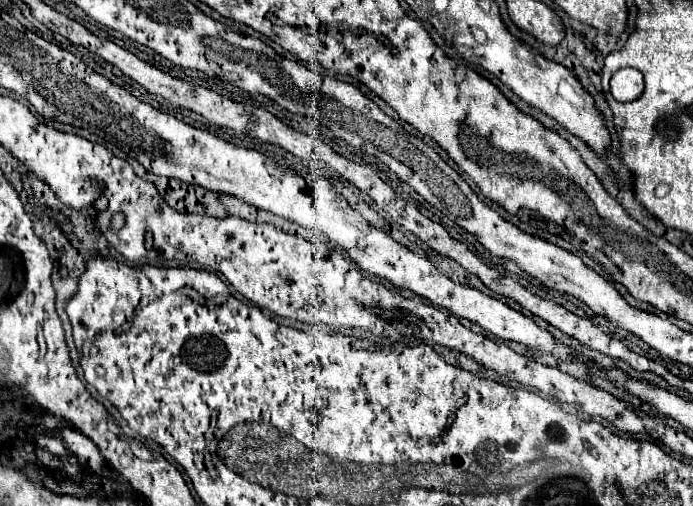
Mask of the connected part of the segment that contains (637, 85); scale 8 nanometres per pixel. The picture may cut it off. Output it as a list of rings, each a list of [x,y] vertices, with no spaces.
[[[619,69],[613,77],[611,77],[611,95],[621,101],[633,101],[643,93],[643,75],[637,69]]]

